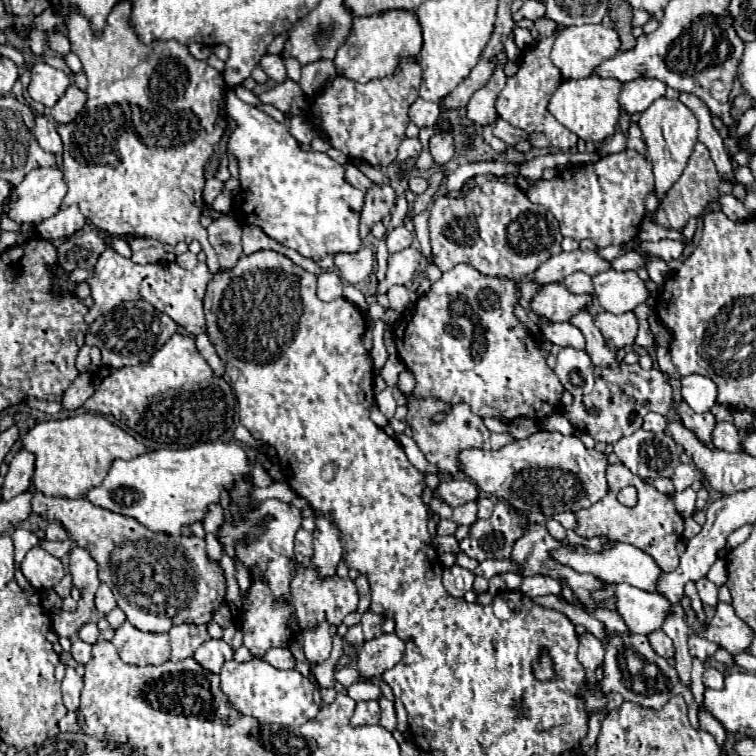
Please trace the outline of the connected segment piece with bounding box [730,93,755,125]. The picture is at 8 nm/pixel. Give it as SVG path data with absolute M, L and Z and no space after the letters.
M745 93L740 94L733 100L730 113L733 119L735 120L735 125L738 124L743 114L748 109L752 108L754 104L755 101Z

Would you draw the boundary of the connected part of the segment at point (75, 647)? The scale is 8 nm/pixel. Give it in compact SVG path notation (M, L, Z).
M73 638L71 640L71 656L75 658L77 664L87 664L89 658L91 658L91 644L79 640L79 638Z

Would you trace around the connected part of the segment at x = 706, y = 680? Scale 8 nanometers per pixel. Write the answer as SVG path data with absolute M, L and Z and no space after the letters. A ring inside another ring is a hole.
M705 668L705 672L703 672L703 684L707 688L721 690L723 688L723 674L717 668Z

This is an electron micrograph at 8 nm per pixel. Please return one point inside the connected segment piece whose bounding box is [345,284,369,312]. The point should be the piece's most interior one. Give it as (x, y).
(355, 296)

